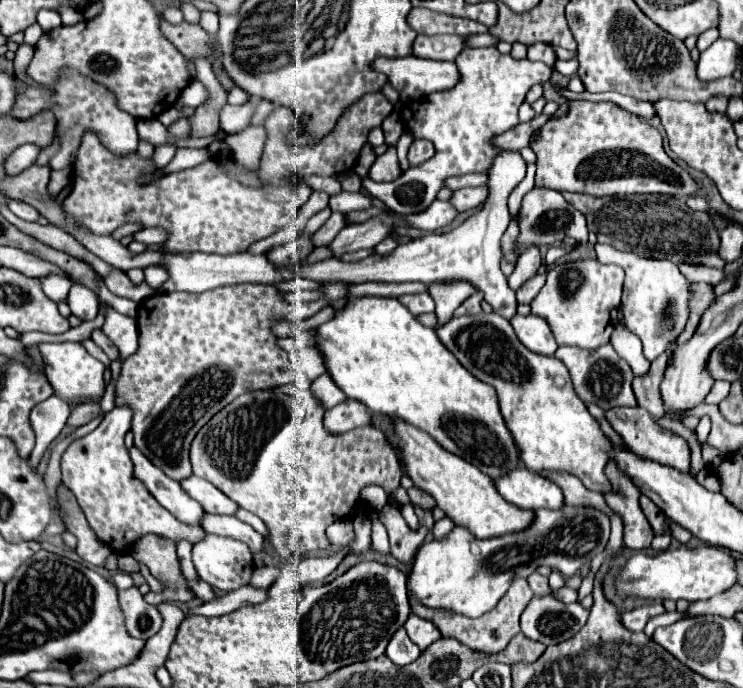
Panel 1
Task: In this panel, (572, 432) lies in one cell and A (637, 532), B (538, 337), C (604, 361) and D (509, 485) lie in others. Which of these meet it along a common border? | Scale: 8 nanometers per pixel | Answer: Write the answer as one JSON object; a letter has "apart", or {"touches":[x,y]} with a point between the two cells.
{"A":{"touches":[608,477]},"B":{"touches":[524,345]},"C":{"touches":[570,378]},"D":{"touches":[531,470]}}

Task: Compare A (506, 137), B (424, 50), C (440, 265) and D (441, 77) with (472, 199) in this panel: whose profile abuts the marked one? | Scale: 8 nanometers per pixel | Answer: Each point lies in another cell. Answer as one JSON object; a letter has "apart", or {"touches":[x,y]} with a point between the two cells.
{"A":"apart","B":"apart","C":{"touches":[484,201]},"D":"apart"}

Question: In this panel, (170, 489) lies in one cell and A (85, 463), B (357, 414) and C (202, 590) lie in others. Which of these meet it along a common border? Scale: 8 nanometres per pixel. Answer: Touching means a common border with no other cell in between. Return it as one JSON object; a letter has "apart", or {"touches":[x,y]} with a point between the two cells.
{"A":{"touches":[155,498]},"B":"apart","C":"apart"}

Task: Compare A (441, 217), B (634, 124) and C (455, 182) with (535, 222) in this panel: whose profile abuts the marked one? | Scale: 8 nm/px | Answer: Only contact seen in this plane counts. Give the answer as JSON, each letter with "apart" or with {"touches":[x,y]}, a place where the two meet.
{"A":"apart","B":{"touches":[549,189]},"C":"apart"}

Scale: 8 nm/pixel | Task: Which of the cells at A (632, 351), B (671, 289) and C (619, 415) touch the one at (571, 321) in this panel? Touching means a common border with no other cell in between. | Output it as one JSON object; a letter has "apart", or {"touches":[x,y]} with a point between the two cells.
{"A":{"touches":[611,333]},"B":{"touches":[614,264]},"C":"apart"}

